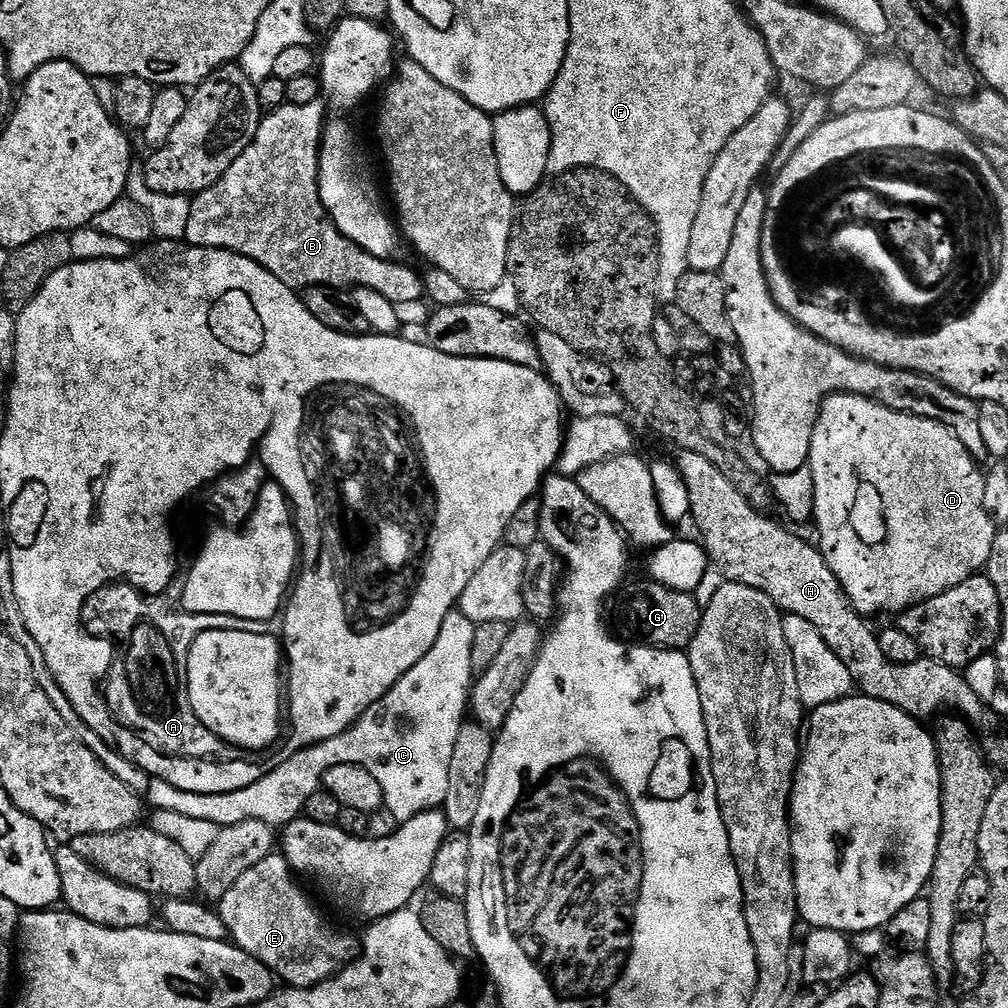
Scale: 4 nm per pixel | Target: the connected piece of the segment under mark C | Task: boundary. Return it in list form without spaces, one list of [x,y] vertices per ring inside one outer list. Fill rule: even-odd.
[[[459,610],[446,614],[446,622],[442,622],[442,630],[438,634],[438,642],[418,662],[418,666],[410,666],[402,678],[374,706],[370,706],[356,723],[342,734],[330,738],[321,744],[303,748],[298,754],[284,759],[270,774],[261,776],[254,786],[246,786],[242,790],[234,790],[226,794],[217,791],[195,790],[183,792],[171,779],[152,780],[148,784],[148,800],[153,809],[170,810],[174,814],[182,814],[186,818],[202,818],[202,822],[214,822],[220,828],[229,828],[238,822],[257,820],[273,826],[283,826],[297,819],[306,806],[306,798],[310,794],[321,791],[324,775],[334,766],[358,766],[370,774],[374,774],[374,782],[382,786],[384,808],[386,812],[403,822],[423,812],[439,809],[446,798],[446,786],[450,780],[450,757],[454,754],[454,742],[458,742],[460,729],[466,723],[466,713],[470,708],[470,693],[474,683],[474,673],[470,666],[470,650],[474,647],[474,630],[476,625],[470,622]]]

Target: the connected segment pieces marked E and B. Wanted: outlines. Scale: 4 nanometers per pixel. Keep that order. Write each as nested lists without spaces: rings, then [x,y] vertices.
[[[283,855],[262,858],[258,866],[250,866],[250,870],[246,870],[242,878],[230,886],[230,890],[226,890],[224,897],[218,901],[218,911],[231,943],[265,964],[277,981],[285,980],[283,983],[290,988],[313,988],[323,980],[331,980],[349,963],[348,940],[324,921],[323,914],[308,901],[307,894],[296,885],[295,879],[297,877]]]
[[[285,102],[275,112],[267,113],[261,119],[258,126],[258,134],[254,134],[254,142],[250,146],[246,146],[246,150],[242,150],[242,158],[238,158],[238,162],[234,162],[234,166],[230,166],[230,170],[226,170],[226,174],[222,174],[222,178],[218,178],[218,182],[214,186],[195,193],[191,197],[190,222],[186,222],[184,240],[199,248],[225,248],[227,252],[237,252],[238,255],[250,258],[262,265],[266,270],[270,270],[270,274],[274,274],[274,278],[278,278],[278,282],[282,282],[287,288],[293,290],[303,290],[305,288],[334,288],[337,290],[348,288],[347,290],[355,290],[357,288],[365,288],[366,290],[374,290],[378,294],[382,294],[382,298],[386,298],[391,304],[397,306],[412,304],[419,296],[422,296],[422,280],[421,277],[420,280],[416,277],[415,270],[403,268],[402,265],[396,264],[397,262],[392,260],[379,260],[374,258],[374,254],[366,254],[366,250],[362,250],[357,244],[347,240],[333,226],[324,211],[320,201],[320,142],[326,127],[324,112],[326,113],[325,105],[320,102],[310,106],[294,106]]]

